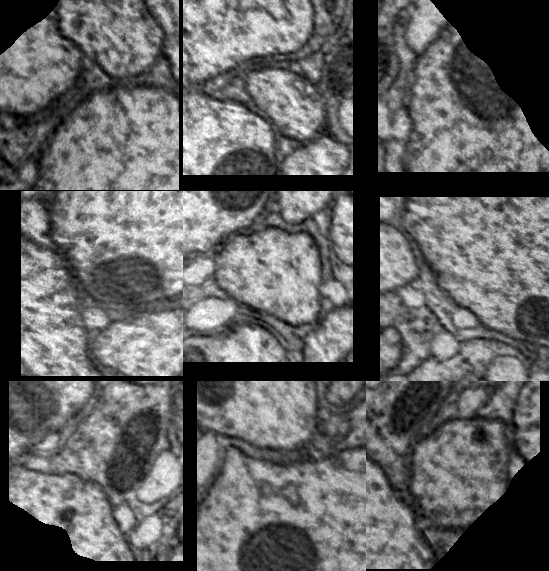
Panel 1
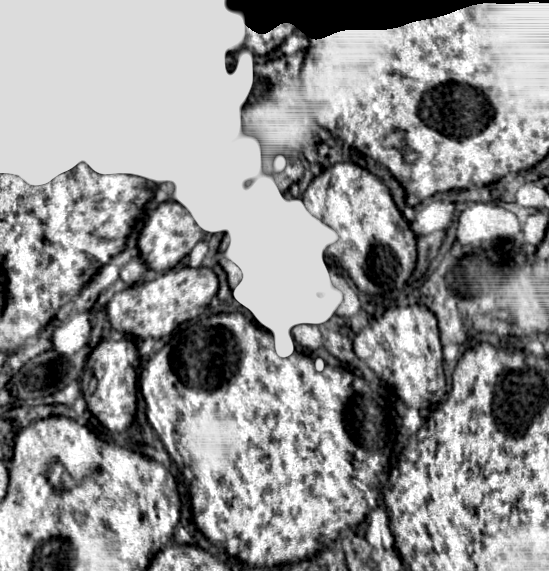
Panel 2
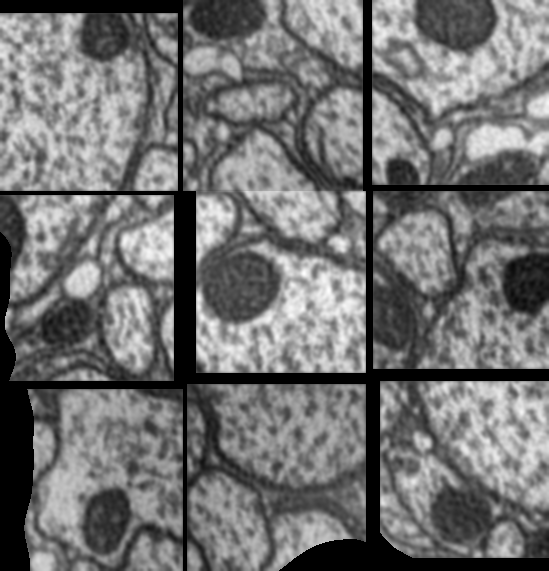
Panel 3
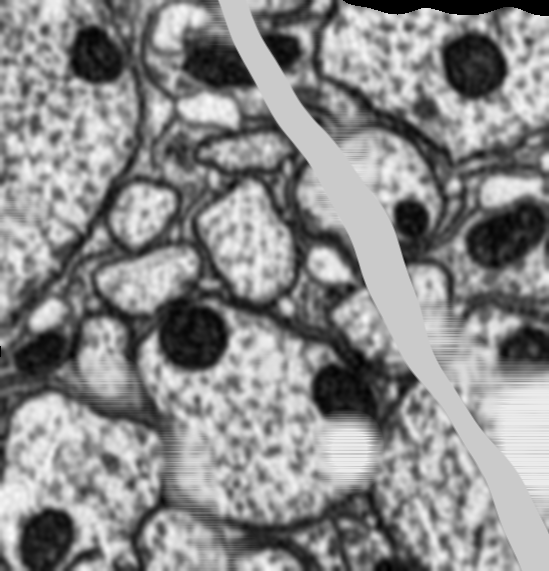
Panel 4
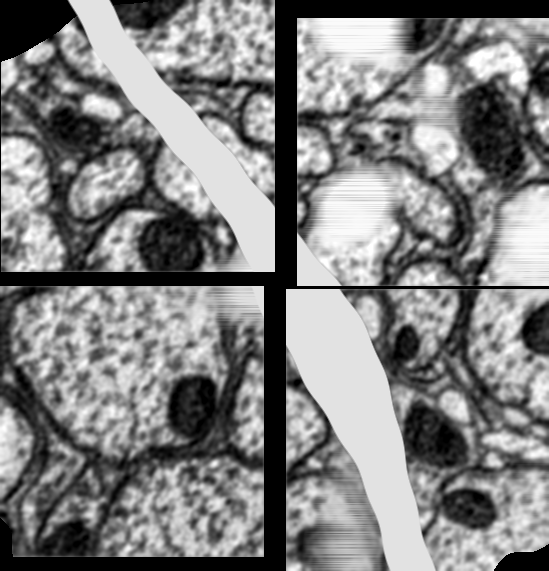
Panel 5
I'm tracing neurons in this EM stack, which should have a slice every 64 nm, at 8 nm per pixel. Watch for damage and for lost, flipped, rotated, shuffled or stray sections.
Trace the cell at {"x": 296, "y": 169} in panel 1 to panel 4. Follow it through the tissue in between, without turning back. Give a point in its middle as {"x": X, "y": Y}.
{"x": 140, "y": 286}

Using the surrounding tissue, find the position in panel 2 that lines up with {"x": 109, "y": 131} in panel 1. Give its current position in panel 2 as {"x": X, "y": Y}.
{"x": 262, "y": 528}

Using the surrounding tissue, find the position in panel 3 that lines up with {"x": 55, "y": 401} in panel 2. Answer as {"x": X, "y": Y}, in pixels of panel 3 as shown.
{"x": 76, "y": 352}

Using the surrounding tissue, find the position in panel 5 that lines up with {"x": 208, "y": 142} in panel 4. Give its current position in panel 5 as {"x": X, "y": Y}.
{"x": 400, "y": 163}

